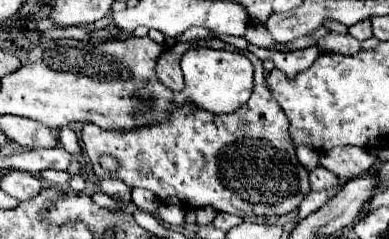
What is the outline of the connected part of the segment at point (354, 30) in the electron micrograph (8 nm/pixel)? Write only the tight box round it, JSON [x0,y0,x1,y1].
[349,18,373,42]

